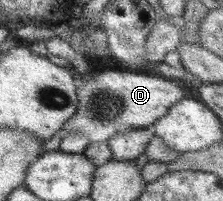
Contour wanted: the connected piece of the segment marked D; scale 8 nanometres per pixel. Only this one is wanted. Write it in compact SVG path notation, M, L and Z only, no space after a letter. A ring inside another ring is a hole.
M104 70L93 72L89 78L78 81L76 94L79 99L77 112L67 120L63 130L55 133L45 141L46 151L59 150L60 141L66 134L83 133L90 143L107 143L113 135L125 129L152 128L155 121L167 115L170 106L175 105L187 95L187 89L173 79L155 73L139 73L139 71Z

